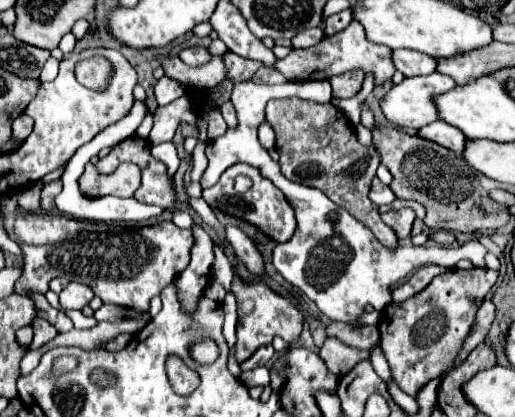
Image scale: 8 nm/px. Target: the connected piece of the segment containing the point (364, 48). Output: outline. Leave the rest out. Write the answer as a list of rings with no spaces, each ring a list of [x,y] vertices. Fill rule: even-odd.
[[[351,21],[347,29],[335,33],[331,37],[323,37],[317,45],[313,45],[309,49],[293,49],[285,59],[277,59],[273,67],[279,73],[283,73],[289,81],[323,81],[323,79],[331,79],[331,77],[347,73],[347,71],[363,69],[365,73],[371,73],[375,77],[377,87],[387,83],[395,73],[393,61],[391,61],[391,49],[385,45],[373,45],[371,41],[367,41],[367,37],[365,37],[361,25],[357,25],[357,21]]]

